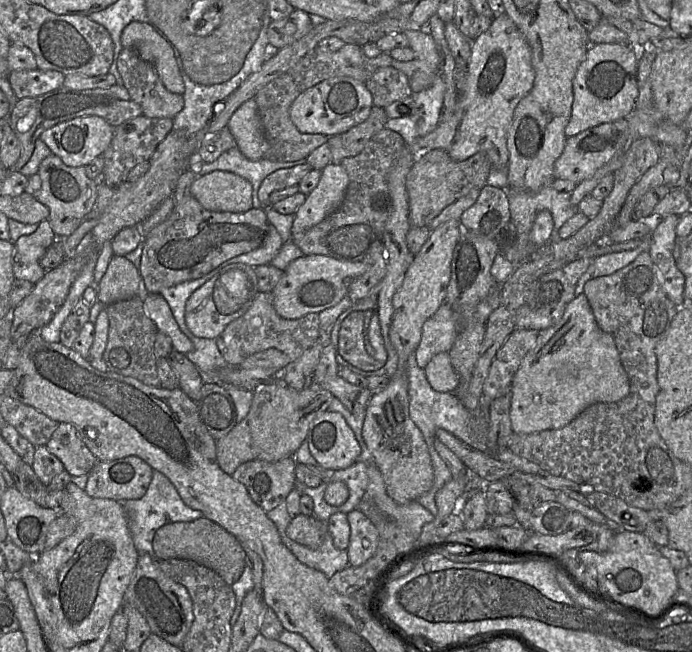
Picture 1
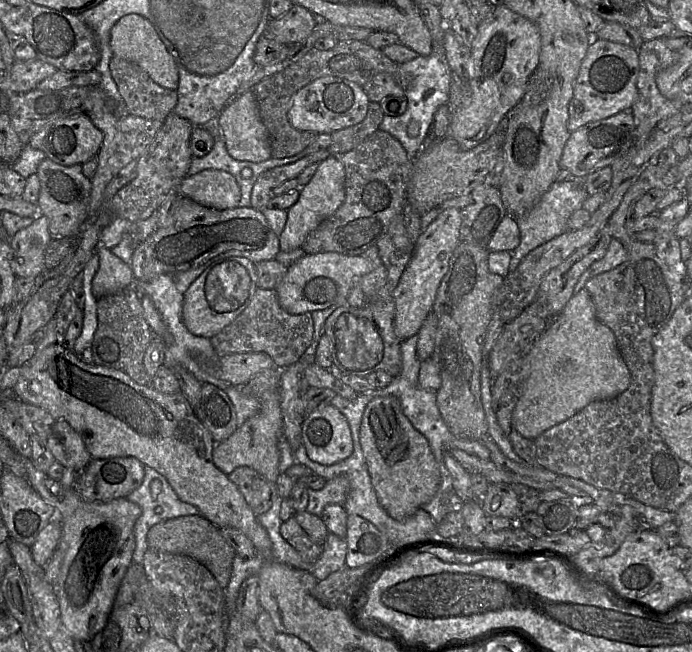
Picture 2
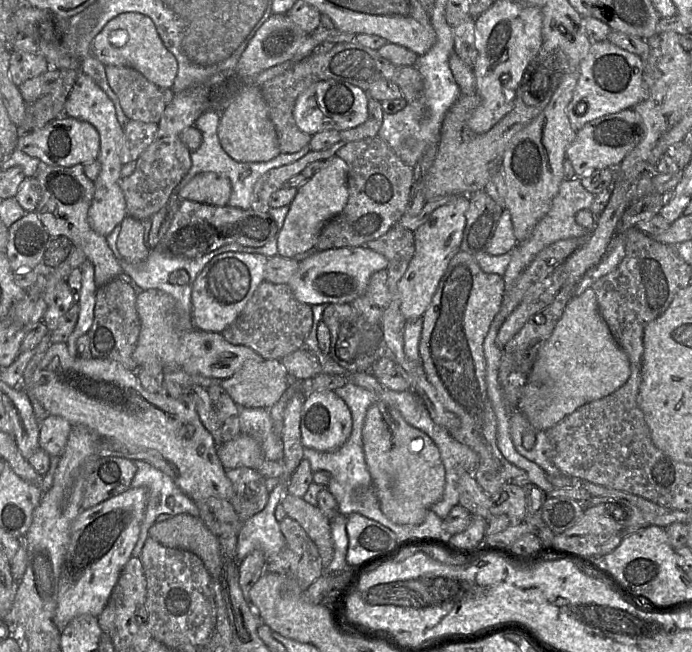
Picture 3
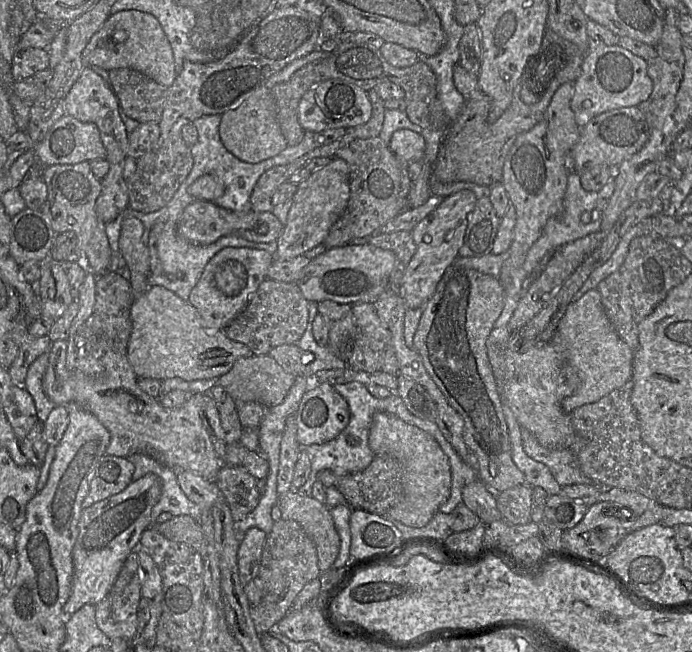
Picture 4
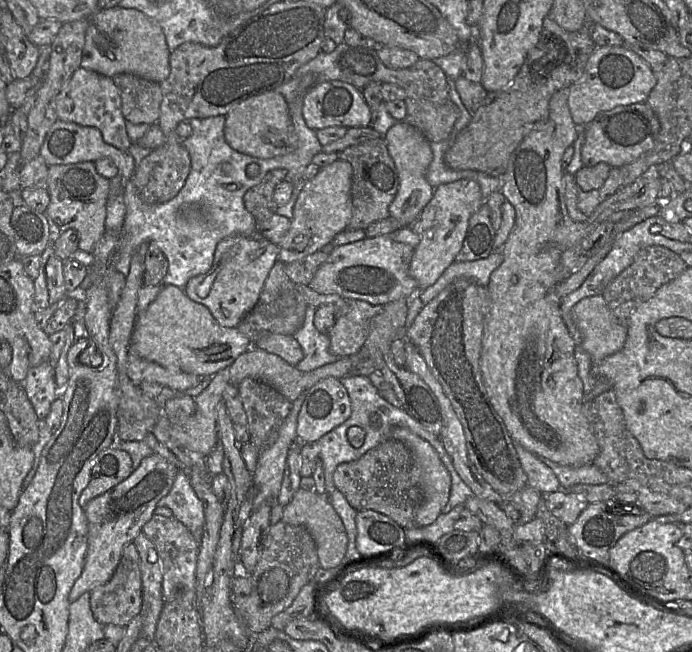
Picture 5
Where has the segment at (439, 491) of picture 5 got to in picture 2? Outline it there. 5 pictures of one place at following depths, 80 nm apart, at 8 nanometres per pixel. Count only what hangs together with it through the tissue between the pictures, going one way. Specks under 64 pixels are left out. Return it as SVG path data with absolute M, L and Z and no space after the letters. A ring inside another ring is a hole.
M395 396L375 397L367 406L360 428L360 443L380 505L398 521L410 518L439 489L439 464L427 438L416 430Z

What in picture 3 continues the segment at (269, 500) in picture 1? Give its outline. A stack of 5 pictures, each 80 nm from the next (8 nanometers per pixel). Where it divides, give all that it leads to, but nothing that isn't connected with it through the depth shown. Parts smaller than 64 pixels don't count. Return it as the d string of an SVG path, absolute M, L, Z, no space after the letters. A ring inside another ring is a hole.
M249 467L226 470L234 495L230 499L239 520L246 521L262 511L269 499L267 481L258 471Z

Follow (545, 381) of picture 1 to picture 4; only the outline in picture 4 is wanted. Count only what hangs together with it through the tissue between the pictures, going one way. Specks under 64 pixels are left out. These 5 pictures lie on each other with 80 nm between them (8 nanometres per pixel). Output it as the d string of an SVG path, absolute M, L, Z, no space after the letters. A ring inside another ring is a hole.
M591 289L578 300L570 302L550 342L564 355L576 375L576 390L561 401L561 408L566 414L598 401L631 379L634 352L619 337L606 316L597 289Z

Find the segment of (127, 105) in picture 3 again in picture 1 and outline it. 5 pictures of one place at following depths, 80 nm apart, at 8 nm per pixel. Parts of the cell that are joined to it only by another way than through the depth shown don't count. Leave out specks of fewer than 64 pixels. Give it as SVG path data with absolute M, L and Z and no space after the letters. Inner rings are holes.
M122 48L116 60L121 83L131 99L140 105L143 116L171 118L184 106L182 94L166 89L153 64L143 60L137 51Z

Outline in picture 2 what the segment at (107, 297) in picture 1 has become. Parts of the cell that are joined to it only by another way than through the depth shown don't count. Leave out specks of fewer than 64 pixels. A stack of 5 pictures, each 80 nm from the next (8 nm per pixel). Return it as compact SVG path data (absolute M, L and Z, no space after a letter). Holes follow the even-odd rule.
M101 244L95 254L99 268L92 281L92 292L97 299L134 286L135 276L129 264Z

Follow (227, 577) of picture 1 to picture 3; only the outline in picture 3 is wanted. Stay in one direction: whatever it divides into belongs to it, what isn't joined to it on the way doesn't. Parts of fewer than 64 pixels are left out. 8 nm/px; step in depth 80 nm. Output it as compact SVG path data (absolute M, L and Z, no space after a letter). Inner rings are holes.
M190 514L171 516L166 521L152 525L148 534L152 539L165 547L187 550L194 553L203 561L206 569L213 578L222 579L225 560L218 537L205 526L199 517Z

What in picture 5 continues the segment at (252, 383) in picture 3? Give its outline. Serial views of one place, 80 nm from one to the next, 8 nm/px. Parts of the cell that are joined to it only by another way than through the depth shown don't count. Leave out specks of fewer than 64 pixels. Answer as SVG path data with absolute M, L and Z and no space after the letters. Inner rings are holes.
M250 347L249 350L241 354L228 368L229 384L238 385L245 378L253 378L269 384L278 393L285 397L288 401L296 400L303 391L311 388L319 381L327 378L326 376L335 376L341 378L351 367L361 360L358 353L355 355L339 357L335 362L326 364L309 372L302 372L296 367L289 365L280 357L262 350L257 347Z

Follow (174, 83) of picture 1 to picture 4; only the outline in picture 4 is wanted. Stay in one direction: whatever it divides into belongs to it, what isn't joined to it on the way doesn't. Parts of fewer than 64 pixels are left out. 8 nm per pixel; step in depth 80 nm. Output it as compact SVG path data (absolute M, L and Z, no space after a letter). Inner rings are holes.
M139 10L110 14L86 44L82 61L85 67L96 66L106 71L130 68L166 88L176 78L173 52L159 21L153 15Z

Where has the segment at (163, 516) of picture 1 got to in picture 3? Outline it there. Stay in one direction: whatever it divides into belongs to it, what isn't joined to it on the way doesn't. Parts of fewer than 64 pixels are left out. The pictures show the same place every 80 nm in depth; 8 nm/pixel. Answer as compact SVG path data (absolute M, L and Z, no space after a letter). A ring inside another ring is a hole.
M140 460L134 462L137 466L137 472L132 480L131 487L144 487L148 493L140 536L132 552L133 556L140 557L144 543L149 537L149 529L157 523L156 520L159 515L190 514L199 517L199 509L196 503L167 474L147 462Z

